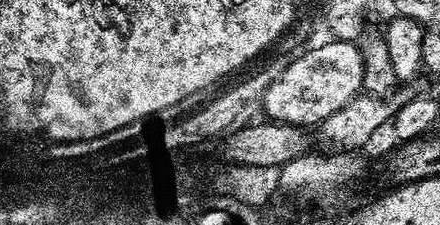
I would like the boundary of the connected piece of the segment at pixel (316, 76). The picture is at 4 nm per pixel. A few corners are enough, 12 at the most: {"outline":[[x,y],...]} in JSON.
{"outline":[[334,41],[266,87],[273,122],[316,127],[364,86],[361,48]]}

